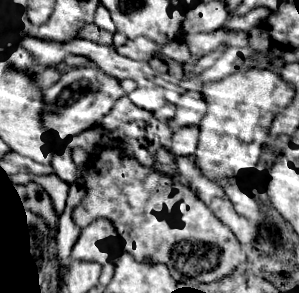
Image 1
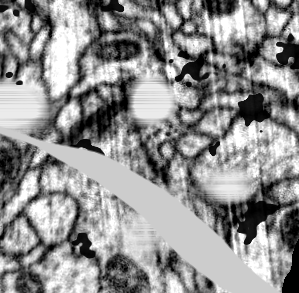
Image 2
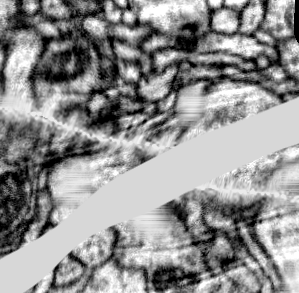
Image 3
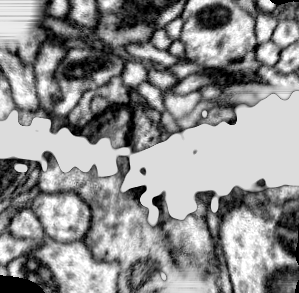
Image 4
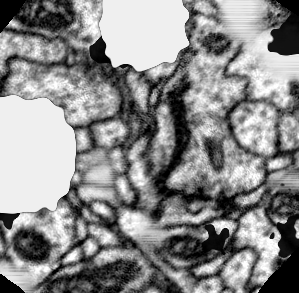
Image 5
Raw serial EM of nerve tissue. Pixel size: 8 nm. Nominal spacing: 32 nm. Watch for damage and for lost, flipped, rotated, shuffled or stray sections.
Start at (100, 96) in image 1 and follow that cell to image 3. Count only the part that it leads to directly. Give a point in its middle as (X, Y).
(65, 73)

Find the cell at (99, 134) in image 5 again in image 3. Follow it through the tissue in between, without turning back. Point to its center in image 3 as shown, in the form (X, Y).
(171, 128)

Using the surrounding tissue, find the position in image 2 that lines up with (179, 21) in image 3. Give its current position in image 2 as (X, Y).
(233, 41)

